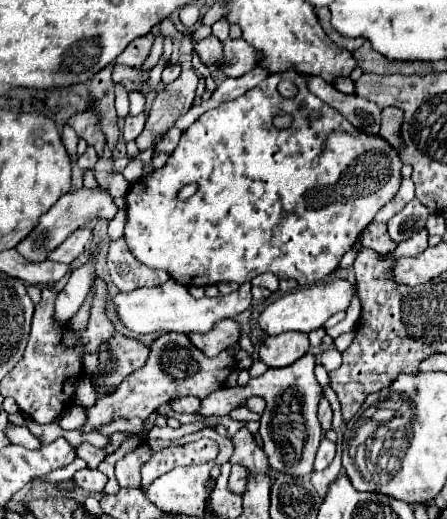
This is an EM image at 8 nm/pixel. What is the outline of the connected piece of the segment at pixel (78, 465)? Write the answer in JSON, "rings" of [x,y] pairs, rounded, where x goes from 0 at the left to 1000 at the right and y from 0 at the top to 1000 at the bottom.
{"rings":[[[168,881],[163,892],[154,892],[150,900],[132,900],[132,904],[123,904],[123,908],[114,908],[114,915],[92,919],[92,927],[96,927],[96,931],[132,931],[132,927],[150,927],[150,923],[163,923],[163,911],[177,908],[177,904],[186,904],[186,900],[190,900],[186,884]]]}

